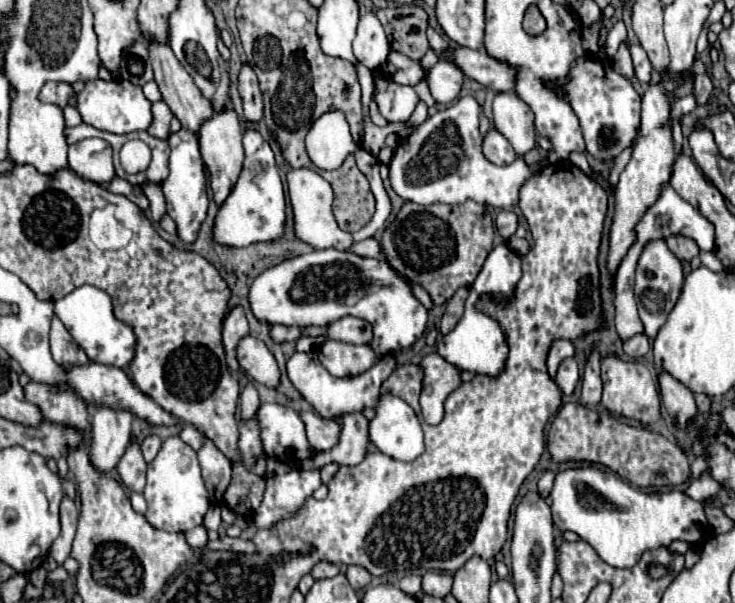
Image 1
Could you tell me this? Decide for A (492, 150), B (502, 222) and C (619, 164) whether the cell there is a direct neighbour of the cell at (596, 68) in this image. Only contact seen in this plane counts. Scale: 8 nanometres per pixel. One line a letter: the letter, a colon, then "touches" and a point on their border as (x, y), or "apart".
A: apart
B: apart
C: touches (624, 149)

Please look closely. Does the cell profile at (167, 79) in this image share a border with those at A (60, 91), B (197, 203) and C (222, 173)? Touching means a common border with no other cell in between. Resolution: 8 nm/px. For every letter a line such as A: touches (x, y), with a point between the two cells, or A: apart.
A: apart
B: touches (190, 131)
C: touches (202, 122)

